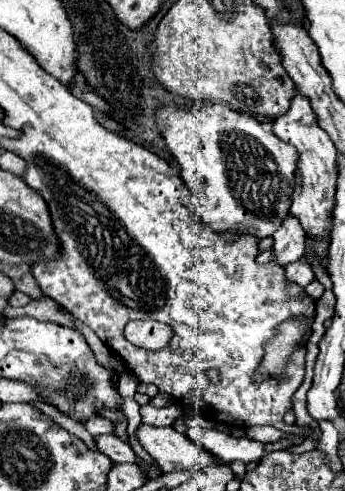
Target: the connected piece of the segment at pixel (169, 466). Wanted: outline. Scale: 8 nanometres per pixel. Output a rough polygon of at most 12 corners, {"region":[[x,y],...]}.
{"region":[[173,427],[137,429],[143,449],[163,473],[217,465]]}

